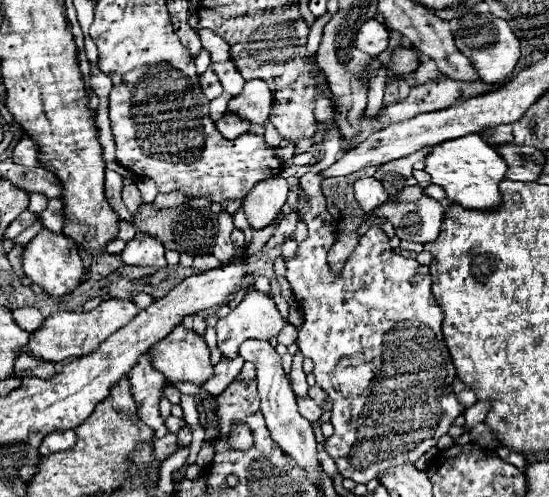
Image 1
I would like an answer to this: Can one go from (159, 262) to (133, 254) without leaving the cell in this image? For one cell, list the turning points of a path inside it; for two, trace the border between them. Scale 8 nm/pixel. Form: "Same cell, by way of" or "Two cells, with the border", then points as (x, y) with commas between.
Same cell, by way of (147, 247)

